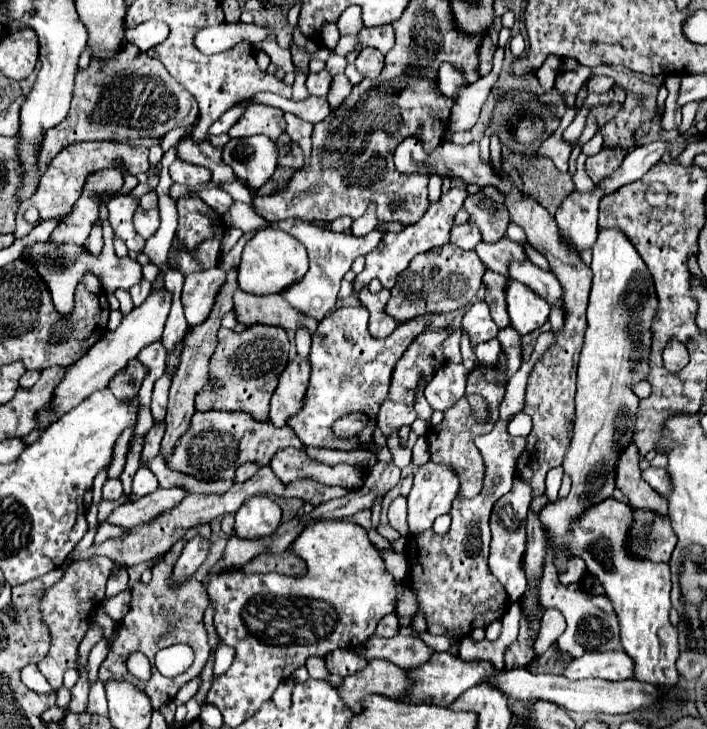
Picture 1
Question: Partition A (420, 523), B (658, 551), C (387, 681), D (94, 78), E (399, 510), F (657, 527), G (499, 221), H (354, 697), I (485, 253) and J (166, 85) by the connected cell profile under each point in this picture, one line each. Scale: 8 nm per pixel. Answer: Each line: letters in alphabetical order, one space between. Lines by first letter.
A
B F
C H
D J
E
G
I

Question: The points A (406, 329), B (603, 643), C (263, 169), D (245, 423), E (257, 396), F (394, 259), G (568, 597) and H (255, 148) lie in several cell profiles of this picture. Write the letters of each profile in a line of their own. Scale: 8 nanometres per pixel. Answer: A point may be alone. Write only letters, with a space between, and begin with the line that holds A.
A
B G
C H
D
E
F

